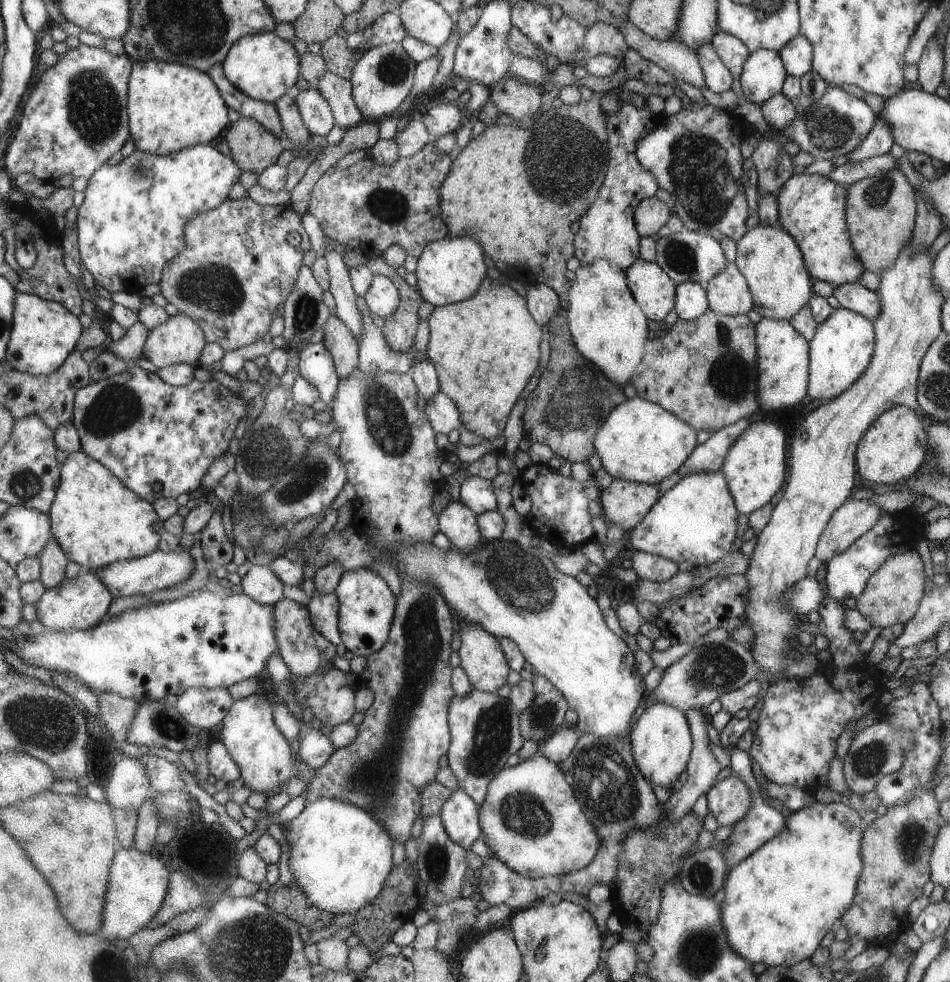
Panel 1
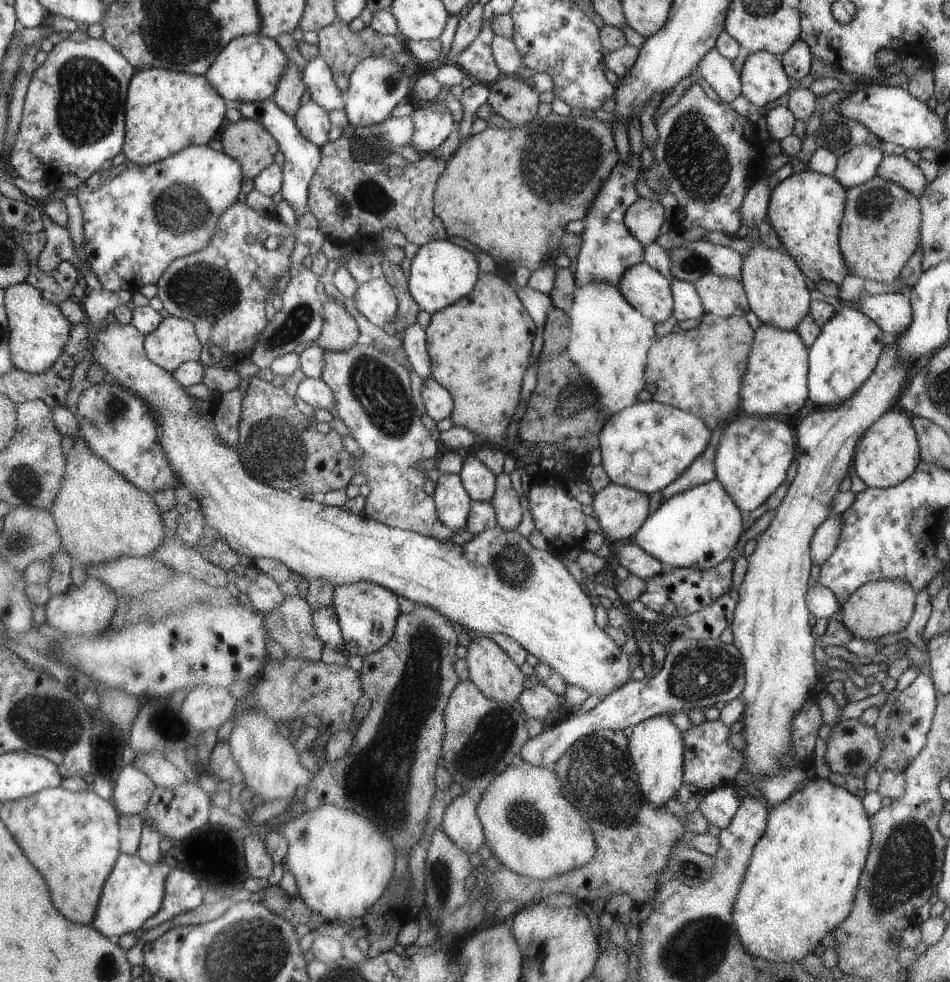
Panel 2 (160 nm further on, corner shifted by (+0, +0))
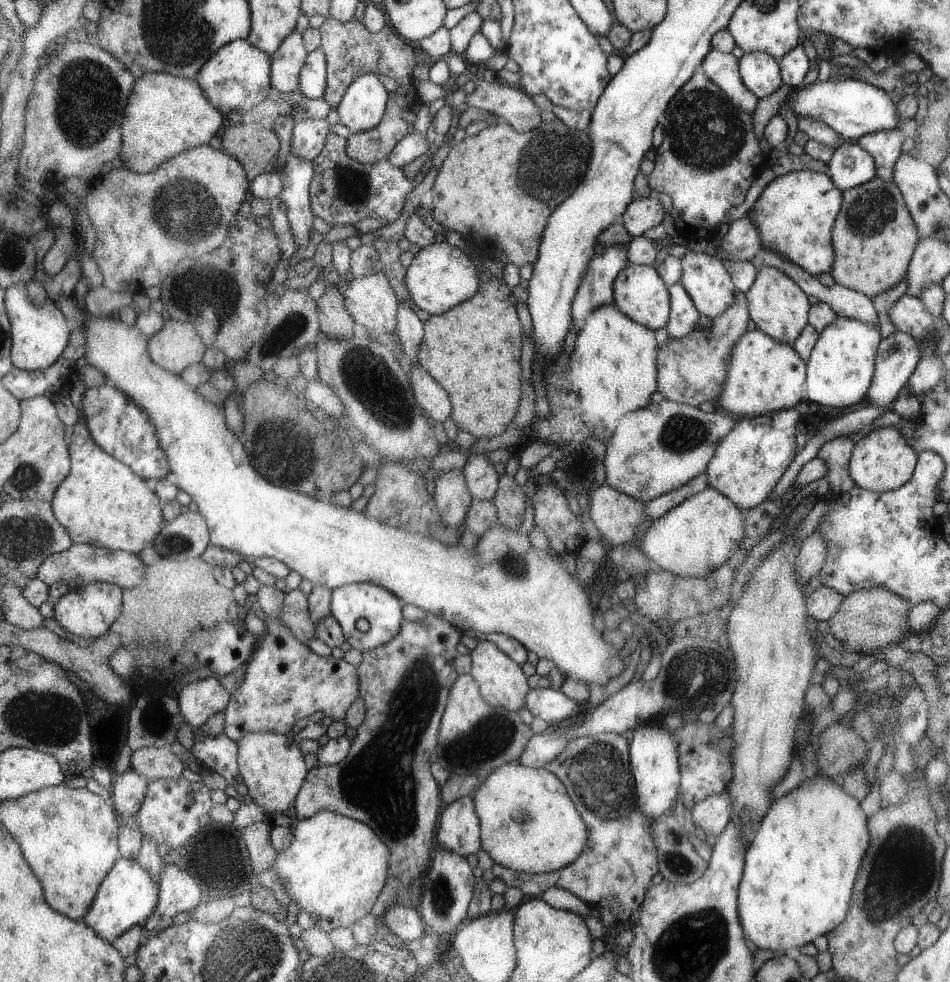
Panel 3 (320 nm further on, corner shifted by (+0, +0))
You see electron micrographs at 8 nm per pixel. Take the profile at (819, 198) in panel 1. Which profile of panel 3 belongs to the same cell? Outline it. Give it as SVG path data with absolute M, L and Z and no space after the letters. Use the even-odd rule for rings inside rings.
M802 168L774 177L748 210L762 246L816 277L833 266L831 231L842 204L842 191L825 173Z

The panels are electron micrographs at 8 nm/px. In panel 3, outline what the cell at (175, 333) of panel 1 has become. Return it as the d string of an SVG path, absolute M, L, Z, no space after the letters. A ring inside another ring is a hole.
M170 318L161 322L159 332L150 337L148 347L155 364L178 375L190 364L201 362L207 346L195 332L194 325Z

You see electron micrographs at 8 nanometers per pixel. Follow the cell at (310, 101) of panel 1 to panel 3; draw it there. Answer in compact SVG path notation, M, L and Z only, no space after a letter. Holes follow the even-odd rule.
M306 118L294 123L289 154L313 160L322 151L329 127L325 119Z

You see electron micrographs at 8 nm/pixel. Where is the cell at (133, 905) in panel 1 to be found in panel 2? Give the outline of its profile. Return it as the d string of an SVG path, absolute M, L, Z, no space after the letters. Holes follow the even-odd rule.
M122 853L102 892L93 926L113 940L127 933L141 933L143 924L158 914L165 896L166 876L159 866L149 864L138 854Z

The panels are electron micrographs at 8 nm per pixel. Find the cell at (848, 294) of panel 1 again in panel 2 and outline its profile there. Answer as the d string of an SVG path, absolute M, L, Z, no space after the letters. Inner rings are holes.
M900 293L861 296L857 304L859 312L878 324L885 336L900 335L912 319L910 300Z

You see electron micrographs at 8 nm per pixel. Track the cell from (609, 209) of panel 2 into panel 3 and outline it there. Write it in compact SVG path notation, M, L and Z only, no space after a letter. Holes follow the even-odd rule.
M624 245L601 247L600 253L588 263L571 303L571 320L574 320L572 326L575 331L583 326L588 313L602 305L613 304L614 280L627 266L626 248Z

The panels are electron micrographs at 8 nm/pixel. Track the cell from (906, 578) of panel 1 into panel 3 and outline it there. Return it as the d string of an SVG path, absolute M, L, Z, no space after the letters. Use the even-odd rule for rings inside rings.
M874 586L844 596L837 612L827 622L833 638L842 642L843 650L871 655L873 650L882 649L889 642L901 642L901 636L909 630L906 623L908 610L908 600L889 592L885 587Z

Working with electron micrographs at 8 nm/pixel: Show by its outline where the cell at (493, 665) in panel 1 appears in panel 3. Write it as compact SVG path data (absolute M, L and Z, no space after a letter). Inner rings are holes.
M479 640L475 649L471 651L470 660L472 662L471 676L478 684L478 691L490 705L501 705L512 711L518 711L525 706L527 678L517 666L516 661L512 661L495 645Z

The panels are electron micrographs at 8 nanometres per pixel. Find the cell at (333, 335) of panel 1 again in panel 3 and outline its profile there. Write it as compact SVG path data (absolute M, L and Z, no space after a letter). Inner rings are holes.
M326 284L323 294L316 300L318 327L321 335L339 339L350 339L354 320L344 307L343 295L337 291L339 285Z

